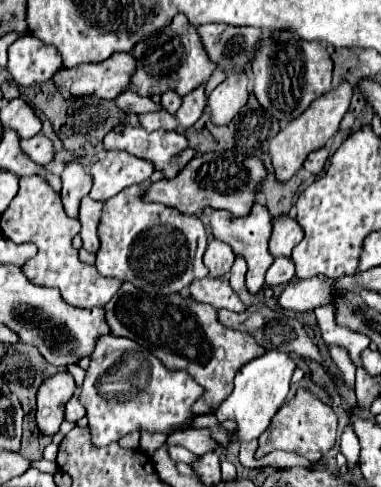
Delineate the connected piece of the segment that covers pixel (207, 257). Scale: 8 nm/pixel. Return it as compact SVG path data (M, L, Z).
M212 239L204 253L204 265L210 271L210 277L224 277L230 273L230 267L234 263L234 253L230 245L224 245L222 241Z

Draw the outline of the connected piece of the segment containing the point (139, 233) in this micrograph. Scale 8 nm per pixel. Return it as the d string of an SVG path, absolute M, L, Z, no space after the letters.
M134 185L104 203L96 269L102 277L130 281L148 293L178 293L194 281L192 265L198 239L206 239L204 223L200 217L184 215L174 207L146 203L142 201L142 193L144 187Z

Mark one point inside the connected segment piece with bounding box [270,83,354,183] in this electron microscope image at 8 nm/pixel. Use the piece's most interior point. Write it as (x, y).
(288, 150)

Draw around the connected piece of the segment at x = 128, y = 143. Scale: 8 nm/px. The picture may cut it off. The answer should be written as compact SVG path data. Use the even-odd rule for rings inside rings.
M118 125L104 137L106 149L126 151L130 155L148 159L154 163L156 169L164 169L164 175L170 179L180 169L170 163L174 155L178 155L182 149L188 147L188 141L184 135L176 131L144 131L142 127L130 127L130 125Z

